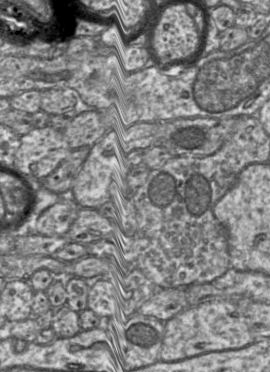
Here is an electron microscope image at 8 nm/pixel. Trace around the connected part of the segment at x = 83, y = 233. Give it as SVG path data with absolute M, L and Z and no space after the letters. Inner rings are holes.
M79 208L77 217L67 232L70 242L90 244L112 233L111 221L97 209Z

